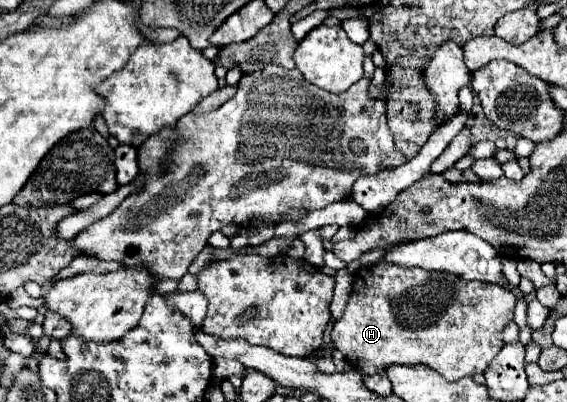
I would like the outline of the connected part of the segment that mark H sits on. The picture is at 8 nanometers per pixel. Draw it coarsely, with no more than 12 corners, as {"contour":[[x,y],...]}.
{"contour":[[390,263],[332,343],[360,375],[484,373],[516,295]]}

